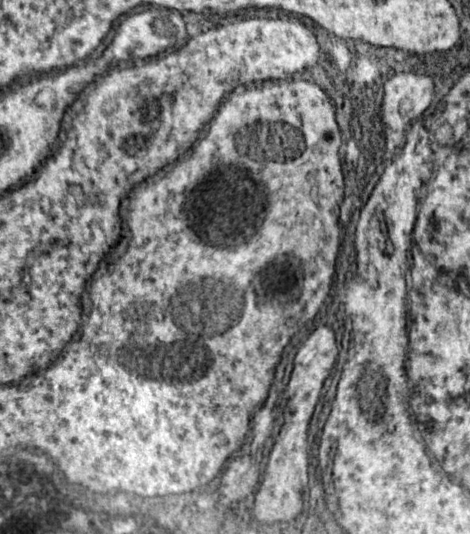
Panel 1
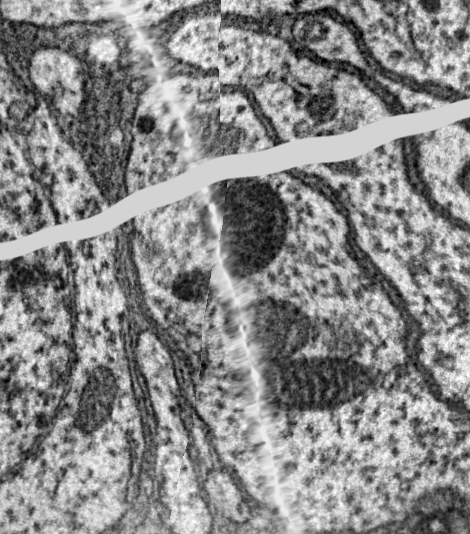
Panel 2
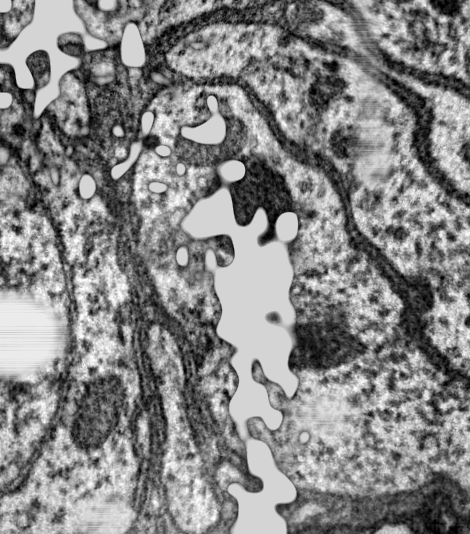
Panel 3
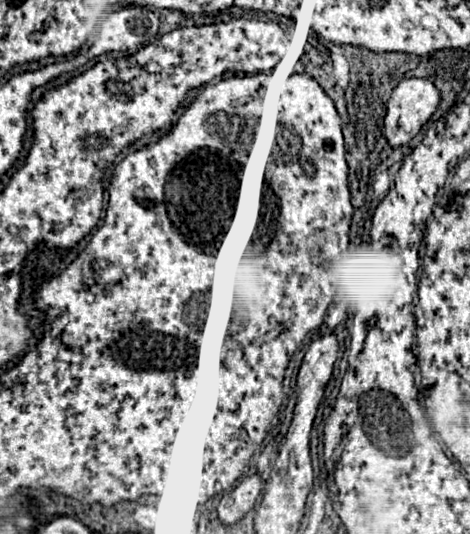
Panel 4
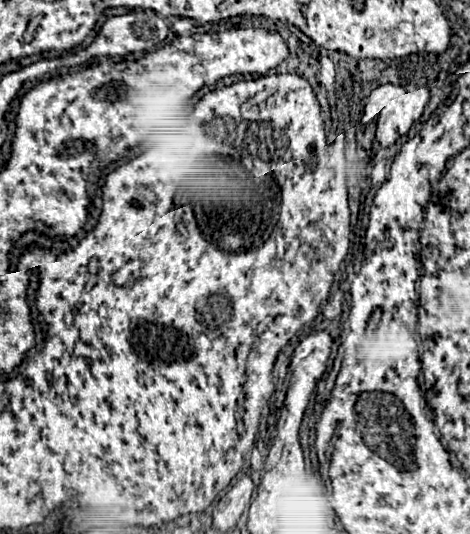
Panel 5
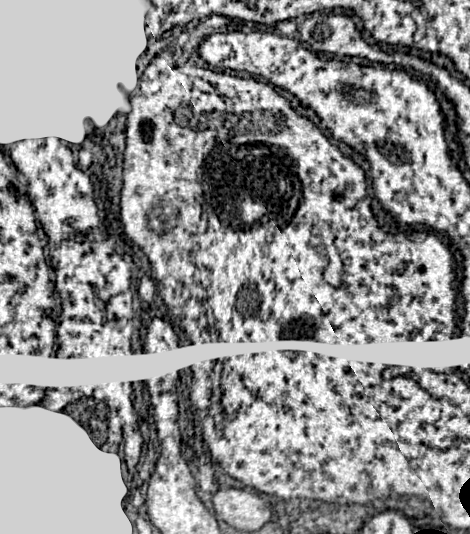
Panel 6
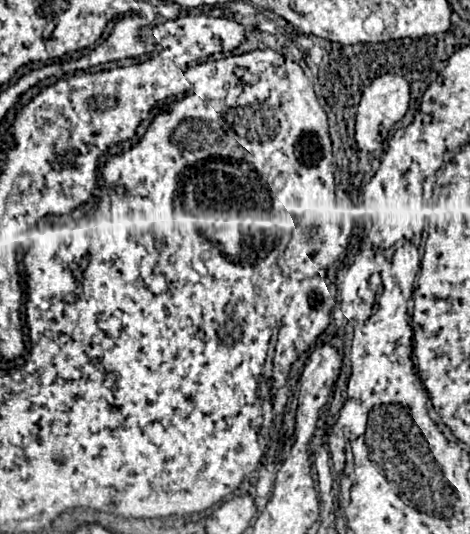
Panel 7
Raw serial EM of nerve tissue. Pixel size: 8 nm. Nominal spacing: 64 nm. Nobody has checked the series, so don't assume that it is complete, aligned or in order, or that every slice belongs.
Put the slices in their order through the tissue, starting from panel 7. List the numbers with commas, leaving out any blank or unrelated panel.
7, 6, 5, 4, 3, 2, 1

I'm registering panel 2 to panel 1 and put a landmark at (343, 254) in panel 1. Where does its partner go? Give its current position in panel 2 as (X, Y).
(129, 262)

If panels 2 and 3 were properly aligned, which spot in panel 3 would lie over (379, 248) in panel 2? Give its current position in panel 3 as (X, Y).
(369, 226)

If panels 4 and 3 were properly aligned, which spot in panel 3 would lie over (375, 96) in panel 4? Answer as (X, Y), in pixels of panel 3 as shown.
(102, 95)

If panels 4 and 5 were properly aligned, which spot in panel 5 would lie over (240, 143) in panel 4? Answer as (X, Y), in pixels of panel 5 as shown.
(246, 149)

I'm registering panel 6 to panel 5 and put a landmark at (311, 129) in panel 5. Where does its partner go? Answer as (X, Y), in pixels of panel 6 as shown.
(147, 105)

